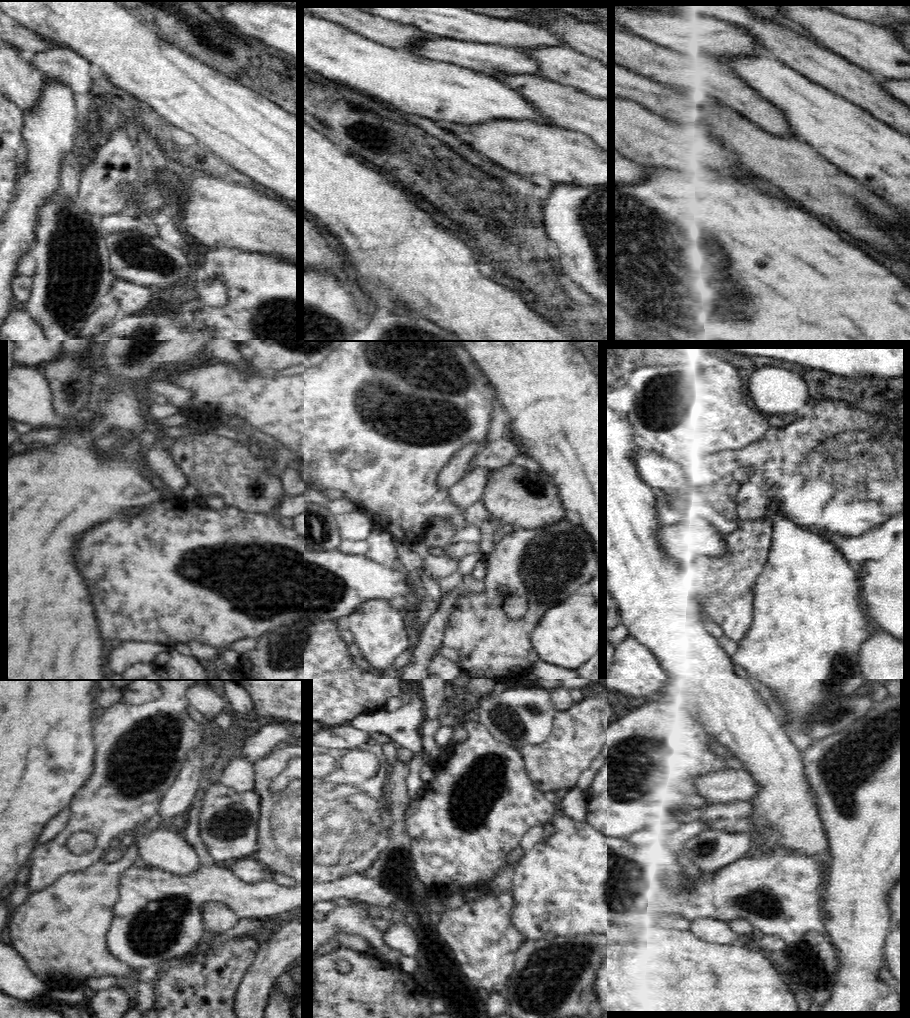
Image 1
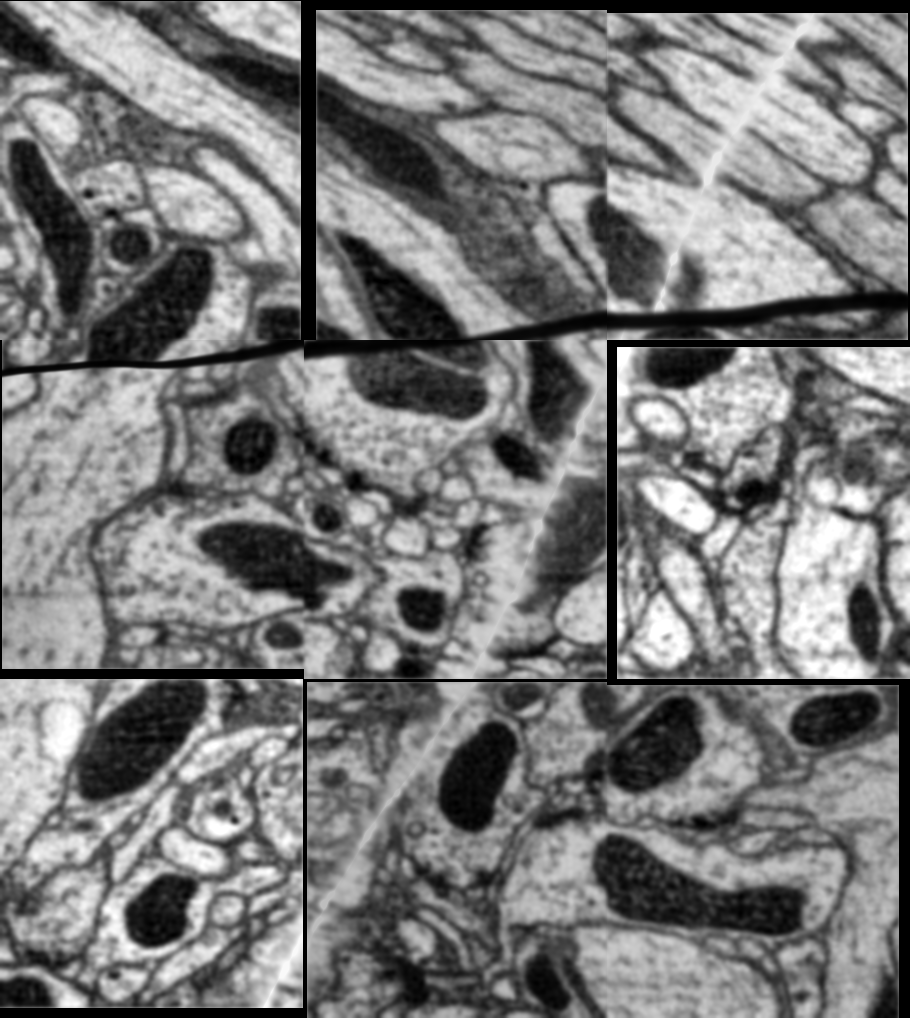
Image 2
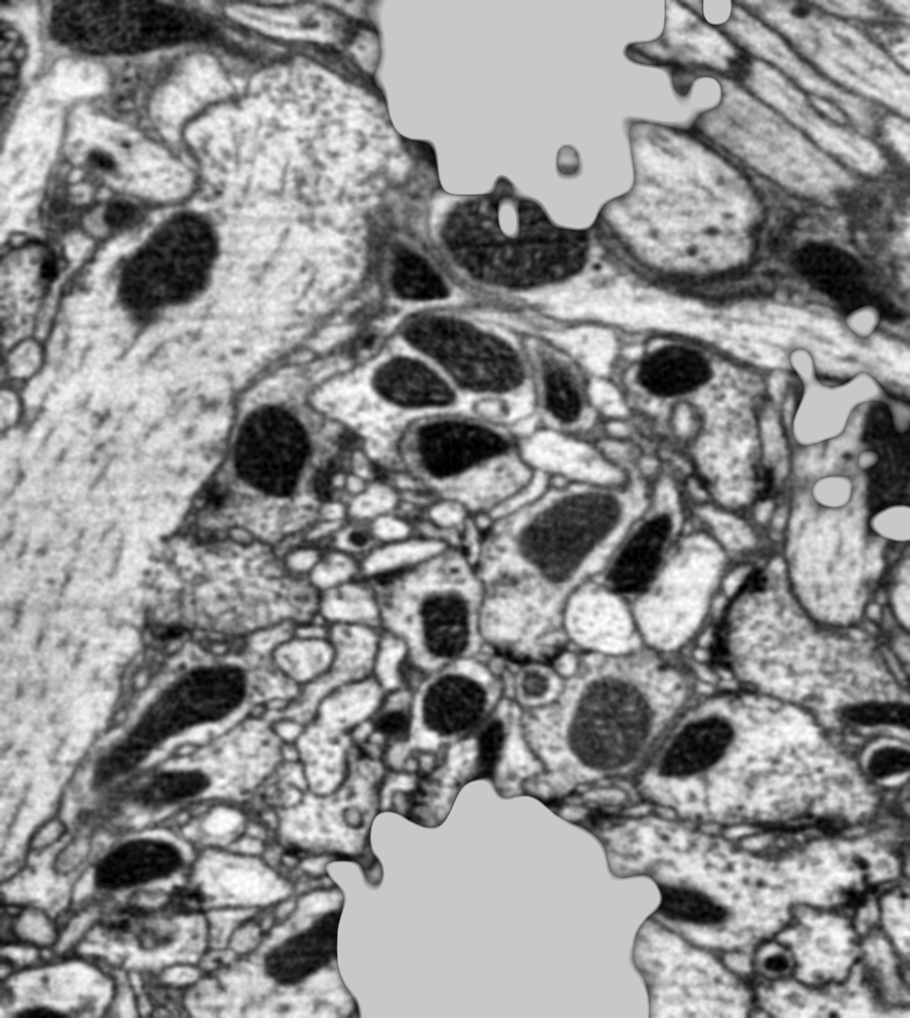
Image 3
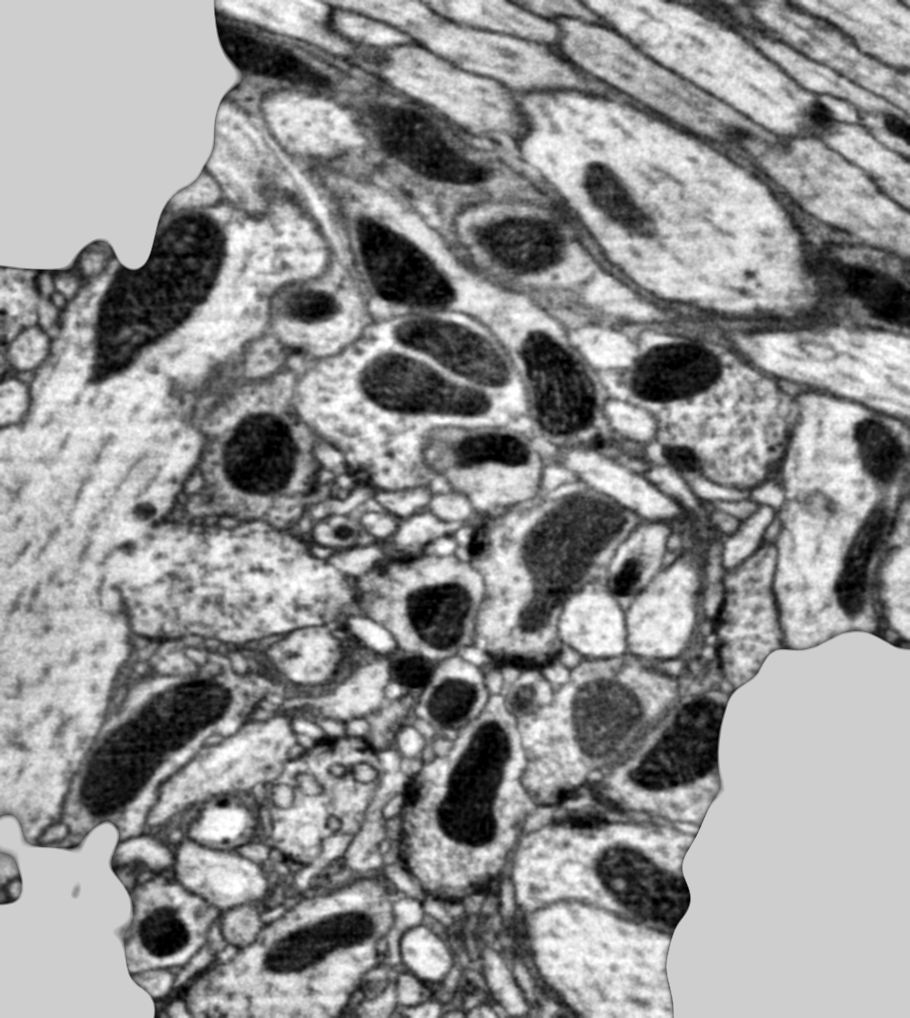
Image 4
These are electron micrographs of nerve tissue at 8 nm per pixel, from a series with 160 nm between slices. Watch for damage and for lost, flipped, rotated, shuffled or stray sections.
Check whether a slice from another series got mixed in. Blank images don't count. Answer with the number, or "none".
none

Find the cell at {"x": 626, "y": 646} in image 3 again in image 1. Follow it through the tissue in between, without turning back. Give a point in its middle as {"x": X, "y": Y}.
{"x": 569, "y": 635}

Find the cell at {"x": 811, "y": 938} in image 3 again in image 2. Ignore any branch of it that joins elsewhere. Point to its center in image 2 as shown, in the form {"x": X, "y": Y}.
{"x": 801, "y": 964}

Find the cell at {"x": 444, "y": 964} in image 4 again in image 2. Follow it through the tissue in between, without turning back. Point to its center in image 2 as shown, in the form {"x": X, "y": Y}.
{"x": 422, "y": 944}

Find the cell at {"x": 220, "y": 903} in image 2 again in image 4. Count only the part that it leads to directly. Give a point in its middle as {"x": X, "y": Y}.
{"x": 241, "y": 927}

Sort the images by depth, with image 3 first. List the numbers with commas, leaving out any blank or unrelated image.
3, 4, 2, 1

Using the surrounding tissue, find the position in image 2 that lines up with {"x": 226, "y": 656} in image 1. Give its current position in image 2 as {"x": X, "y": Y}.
{"x": 215, "y": 636}

